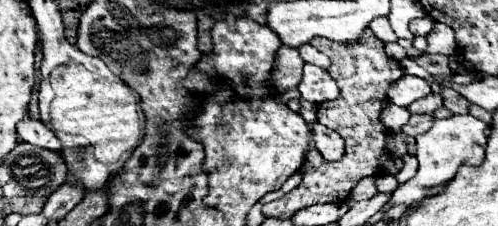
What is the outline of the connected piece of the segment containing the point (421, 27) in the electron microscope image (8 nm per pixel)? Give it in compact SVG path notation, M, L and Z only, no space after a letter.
M423 16L423 18L417 18L417 20L411 20L409 24L409 30L415 34L415 36L427 36L433 28L433 20L429 16Z

